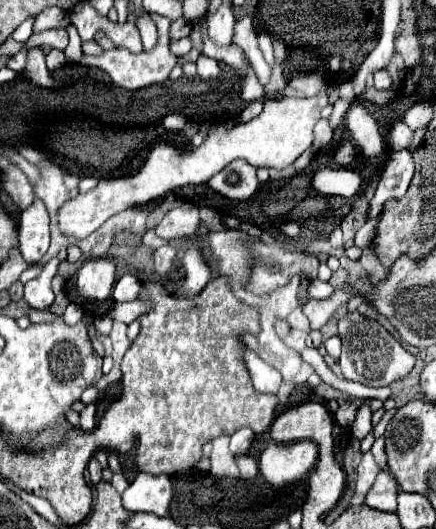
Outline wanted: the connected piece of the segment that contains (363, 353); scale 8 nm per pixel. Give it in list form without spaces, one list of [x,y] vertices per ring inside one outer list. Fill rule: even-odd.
[[[359,311],[343,313],[337,321],[339,337],[343,341],[343,353],[339,357],[341,373],[347,381],[357,381],[369,387],[383,387],[411,373],[415,357],[401,347],[401,343],[377,321],[361,315]]]

